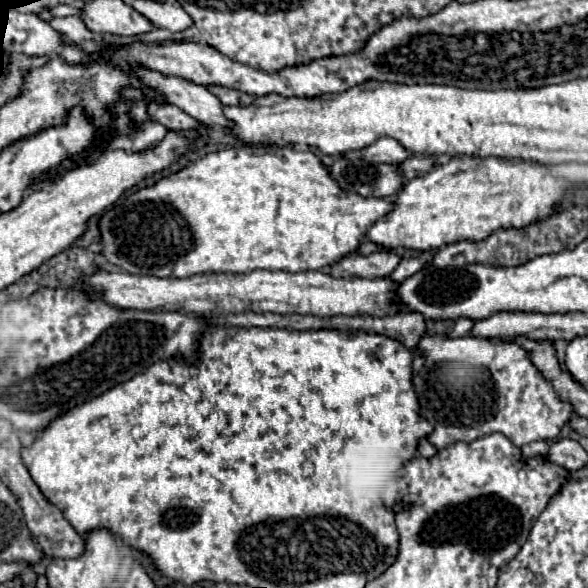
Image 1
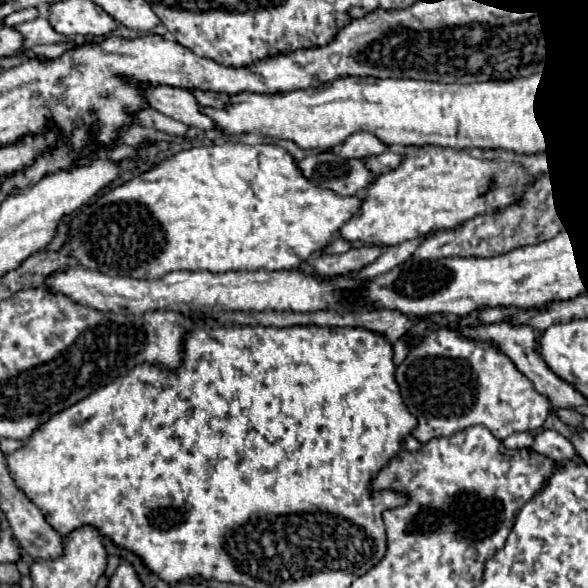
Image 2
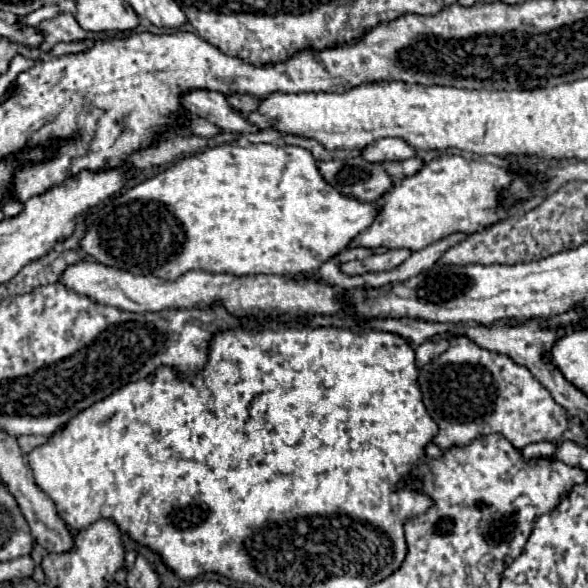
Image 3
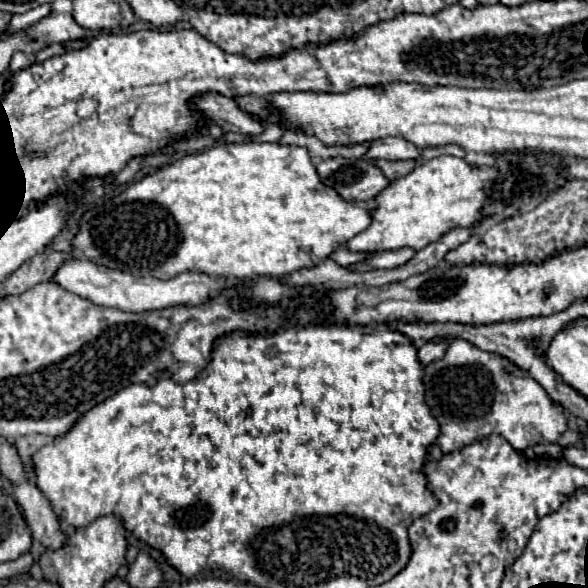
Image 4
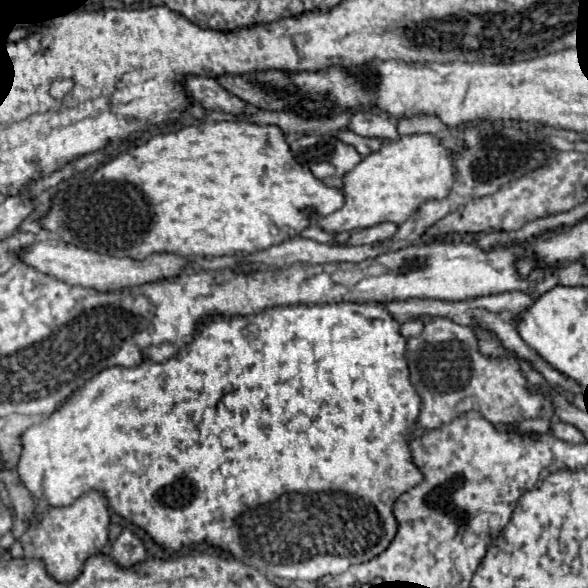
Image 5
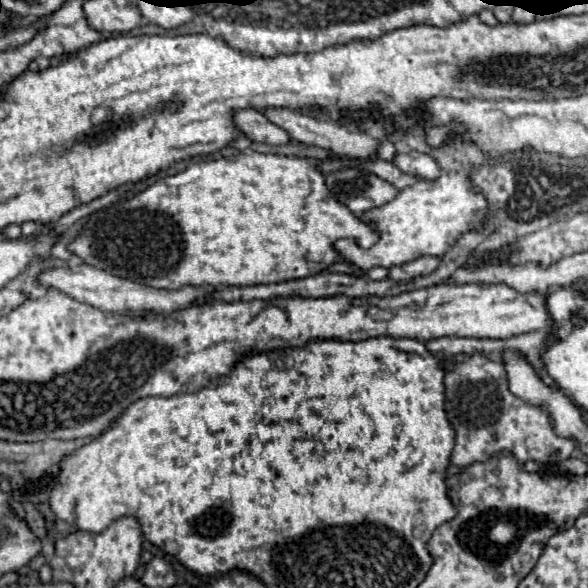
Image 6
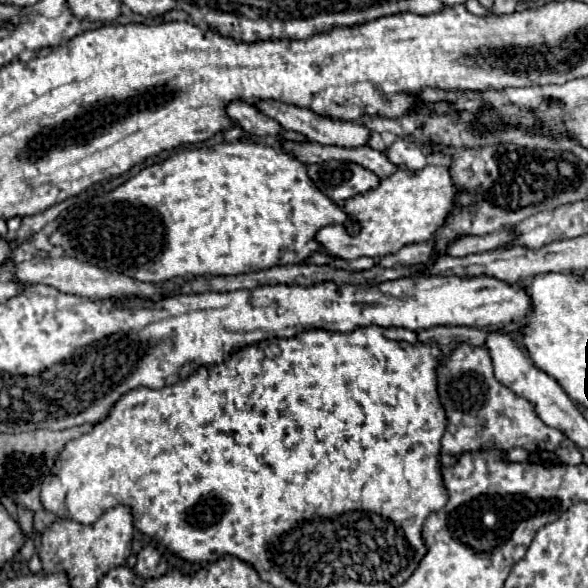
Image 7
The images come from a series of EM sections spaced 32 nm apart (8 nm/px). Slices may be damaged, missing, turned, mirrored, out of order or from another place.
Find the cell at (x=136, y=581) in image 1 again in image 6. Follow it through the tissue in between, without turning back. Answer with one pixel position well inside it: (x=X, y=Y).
(x=159, y=575)

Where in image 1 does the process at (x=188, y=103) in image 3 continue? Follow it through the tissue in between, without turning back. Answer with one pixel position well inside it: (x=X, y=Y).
(x=191, y=98)

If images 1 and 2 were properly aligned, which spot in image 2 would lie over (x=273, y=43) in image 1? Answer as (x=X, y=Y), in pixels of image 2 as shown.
(x=244, y=41)

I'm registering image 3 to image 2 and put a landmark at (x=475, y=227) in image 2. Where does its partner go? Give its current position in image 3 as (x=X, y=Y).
(x=499, y=235)

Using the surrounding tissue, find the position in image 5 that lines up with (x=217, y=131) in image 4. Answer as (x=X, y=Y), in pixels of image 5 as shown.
(x=192, y=110)

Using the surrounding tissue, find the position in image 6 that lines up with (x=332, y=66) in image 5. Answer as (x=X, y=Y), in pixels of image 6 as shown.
(x=373, y=100)

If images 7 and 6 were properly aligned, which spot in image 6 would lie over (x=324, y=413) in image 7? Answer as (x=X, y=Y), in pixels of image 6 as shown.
(x=336, y=424)

